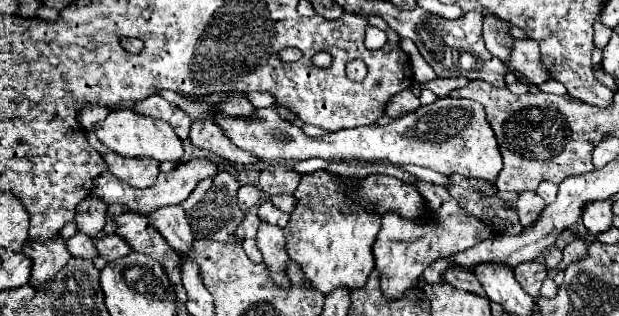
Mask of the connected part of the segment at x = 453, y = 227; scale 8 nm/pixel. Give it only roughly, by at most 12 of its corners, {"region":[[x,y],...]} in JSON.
{"region":[[413,187],[425,219],[387,211],[373,247],[401,297],[437,259],[495,235],[445,187]]}

